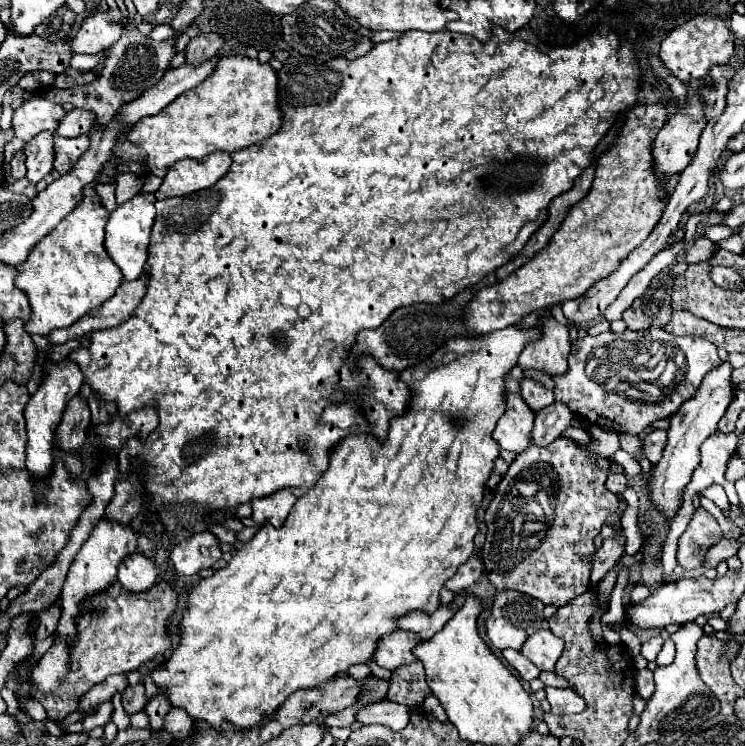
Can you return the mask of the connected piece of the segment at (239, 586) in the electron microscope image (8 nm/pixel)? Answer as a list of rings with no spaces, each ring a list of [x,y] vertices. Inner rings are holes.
[[[511,325],[503,331],[487,333],[487,335],[471,335],[471,337],[453,337],[447,341],[427,363],[417,363],[407,371],[399,373],[399,379],[411,387],[411,399],[407,409],[391,419],[387,439],[381,441],[369,431],[359,431],[353,435],[343,437],[333,451],[329,451],[329,469],[317,479],[315,487],[311,487],[303,497],[299,497],[285,519],[283,527],[275,529],[271,523],[263,523],[257,535],[243,543],[239,551],[233,555],[225,569],[215,571],[213,577],[203,579],[197,587],[189,591],[187,597],[187,611],[181,619],[181,643],[165,661],[165,669],[153,671],[153,681],[159,689],[163,689],[175,707],[183,707],[193,719],[205,719],[215,729],[221,727],[221,721],[229,721],[235,727],[255,727],[261,723],[263,713],[273,715],[281,703],[295,693],[297,689],[313,689],[325,683],[327,679],[337,677],[337,673],[347,671],[355,663],[367,663],[379,645],[379,639],[391,631],[397,631],[397,621],[407,611],[435,611],[441,603],[439,591],[443,589],[445,581],[455,575],[455,571],[473,555],[475,545],[473,537],[477,535],[477,509],[483,499],[485,483],[493,471],[495,459],[499,457],[499,445],[491,439],[491,431],[495,429],[497,419],[503,415],[505,409],[505,377],[517,365],[517,357],[523,347],[541,337],[541,327],[521,327]]]

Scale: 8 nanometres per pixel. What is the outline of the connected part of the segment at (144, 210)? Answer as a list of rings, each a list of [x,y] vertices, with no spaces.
[[[155,193],[135,195],[133,199],[129,199],[127,203],[123,203],[121,207],[117,207],[111,213],[109,223],[105,227],[105,249],[111,255],[111,259],[119,265],[119,269],[123,271],[127,281],[137,279],[145,269],[147,245],[149,245],[149,237],[151,237],[153,219],[155,219],[155,201],[157,201]]]

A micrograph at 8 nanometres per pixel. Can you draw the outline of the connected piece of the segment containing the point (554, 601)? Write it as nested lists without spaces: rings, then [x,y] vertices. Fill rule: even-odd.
[[[559,437],[547,447],[529,445],[515,457],[505,477],[497,485],[489,509],[485,511],[487,541],[481,557],[485,563],[485,573],[497,589],[517,589],[543,601],[545,605],[555,607],[569,603],[573,597],[589,589],[591,557],[595,553],[593,539],[599,535],[607,517],[619,509],[619,497],[605,489],[609,467],[609,459],[589,455],[589,451],[579,447],[577,441],[569,437]]]

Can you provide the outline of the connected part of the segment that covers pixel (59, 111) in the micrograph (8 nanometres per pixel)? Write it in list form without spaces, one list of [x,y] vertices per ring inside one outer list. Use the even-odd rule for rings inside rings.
[[[37,97],[37,99],[25,101],[19,109],[13,111],[11,129],[15,137],[29,141],[41,131],[55,131],[57,121],[63,117],[63,113],[65,111],[61,105]]]

